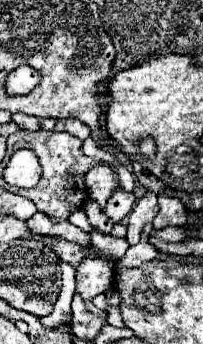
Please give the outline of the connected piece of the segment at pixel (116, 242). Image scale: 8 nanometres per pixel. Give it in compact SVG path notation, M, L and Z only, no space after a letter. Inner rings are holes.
M98 229L90 231L90 243L102 251L102 257L108 259L122 259L124 253L128 251L128 241L122 237L114 237L114 235L106 235Z

